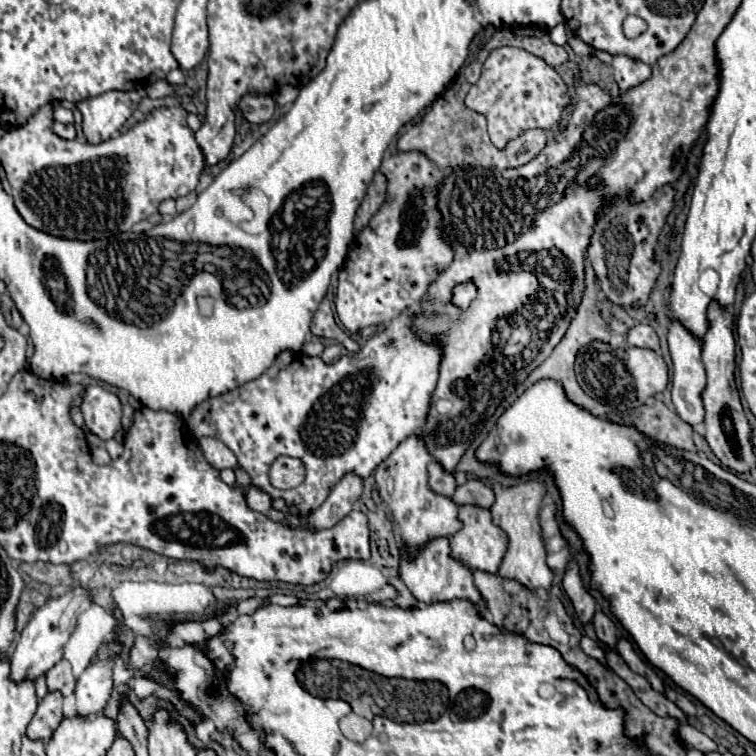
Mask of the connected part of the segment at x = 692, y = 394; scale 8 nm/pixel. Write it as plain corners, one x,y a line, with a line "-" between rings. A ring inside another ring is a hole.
671,321
669,323
669,351
671,351
671,359
673,359
671,393
673,393
675,409
685,423
695,427
695,425
703,423
703,417
705,417
705,409
701,405
701,393
707,385
707,375
705,375
705,367
701,365
701,341
695,339
683,325

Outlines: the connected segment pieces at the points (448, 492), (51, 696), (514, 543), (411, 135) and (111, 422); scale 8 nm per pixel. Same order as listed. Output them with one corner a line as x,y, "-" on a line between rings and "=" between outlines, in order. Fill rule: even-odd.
437,461
429,465
429,489
433,489
433,493
443,497
451,497
455,489
453,473
445,473
=
47,693
39,703
33,721
27,727
27,737
33,741
47,743
53,737
53,731
63,721
63,697
61,693
=
527,481
511,489
503,489
501,485
495,485
493,491
495,491
495,503
491,507
491,517
493,523
507,535
507,553
499,567
499,577
513,579
525,585
529,591
549,589
553,583
553,571
545,563
547,553
543,547
539,519
537,519
539,505
545,497
545,487
539,481
=
465,69
459,71
457,79
453,81
453,85
439,97
439,101
435,105
431,105
423,119
419,123
415,123
413,127
409,127
397,141
397,151
399,153
407,153
407,151
419,151
425,157
429,157
433,163
437,163
439,167
451,165
451,167
461,167
461,165
481,165
481,167
495,167
495,169
507,169
507,167
519,167
525,165
527,161
531,161
547,143
547,137
551,135
545,129
529,129
525,131
519,139
511,141
507,145
505,151
499,151
493,147
493,143
489,141
483,117
479,117
477,113
469,111
463,105
463,99
467,95
469,83
465,79
=
89,385
81,403
85,427
101,441
109,441
121,431
121,401
99,385

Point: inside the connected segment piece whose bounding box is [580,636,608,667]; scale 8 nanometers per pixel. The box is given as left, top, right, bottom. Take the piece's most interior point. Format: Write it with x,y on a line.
591,647

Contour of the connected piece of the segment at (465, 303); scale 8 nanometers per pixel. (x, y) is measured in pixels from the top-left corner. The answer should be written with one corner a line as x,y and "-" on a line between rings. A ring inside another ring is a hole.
465,283
465,285
457,285
455,289
453,289
453,303
455,305
459,305
459,307
469,307
469,303
473,301
473,297
475,297
475,287
473,287
473,283

